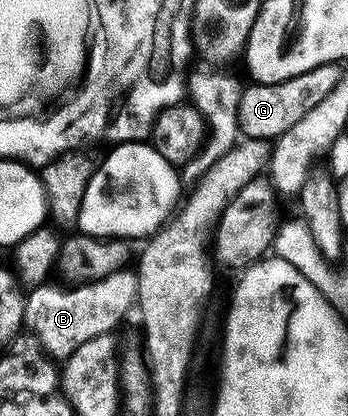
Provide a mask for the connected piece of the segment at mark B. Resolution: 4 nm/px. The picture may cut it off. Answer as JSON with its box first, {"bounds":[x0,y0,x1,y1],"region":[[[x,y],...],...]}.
{"bounds":[23,271,137,359],"region":[[[120,271],[117,273],[111,273],[108,277],[106,277],[105,279],[101,279],[100,281],[79,283],[76,284],[74,287],[67,288],[71,289],[54,289],[54,287],[51,286],[51,283],[44,283],[38,287],[32,288],[30,292],[26,294],[27,306],[25,307],[25,315],[23,316],[26,328],[28,330],[31,328],[32,331],[35,332],[36,339],[40,341],[40,343],[38,342],[38,344],[41,346],[42,352],[51,359],[56,359],[55,357],[60,357],[60,359],[69,358],[73,355],[75,351],[77,351],[79,347],[81,347],[83,343],[88,343],[89,339],[95,339],[98,336],[105,336],[107,334],[110,334],[112,330],[114,330],[114,325],[117,324],[118,321],[121,320],[122,317],[130,311],[131,304],[134,306],[137,301],[137,277],[136,274],[131,271]]]}

